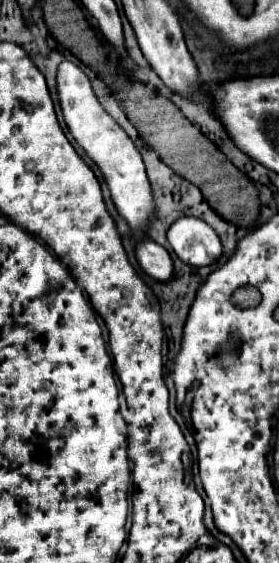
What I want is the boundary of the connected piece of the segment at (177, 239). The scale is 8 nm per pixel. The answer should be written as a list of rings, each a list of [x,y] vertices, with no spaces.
[[[180,217],[176,219],[166,239],[174,253],[192,267],[212,265],[222,255],[222,243],[216,231],[198,217]]]

